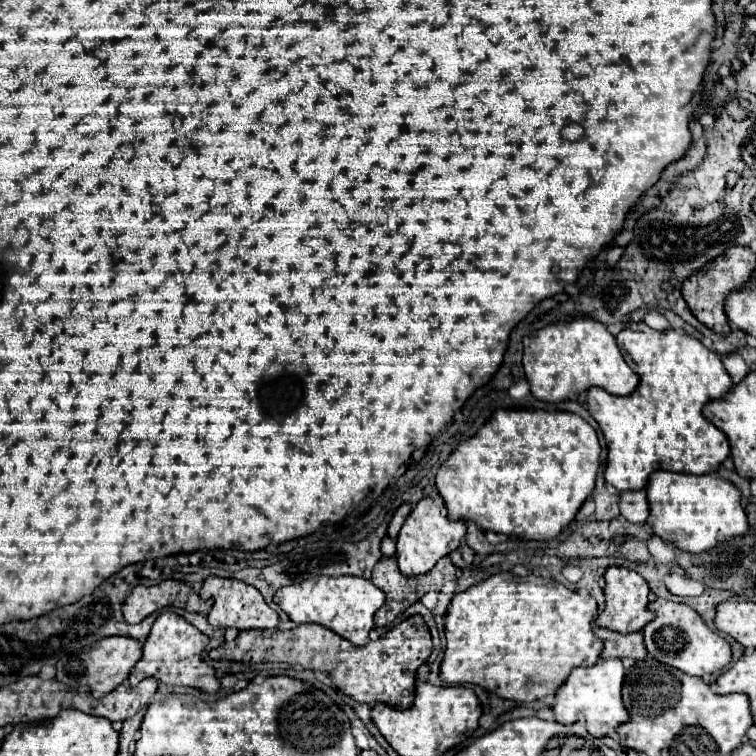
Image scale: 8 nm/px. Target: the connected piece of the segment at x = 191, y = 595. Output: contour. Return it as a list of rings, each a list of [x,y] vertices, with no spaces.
[[[166,579],[152,587],[146,587],[146,585],[134,587],[130,597],[124,601],[122,611],[128,623],[140,623],[150,613],[168,605],[190,609],[190,611],[204,611],[208,609],[210,599],[208,601],[200,599],[198,593],[184,581]]]

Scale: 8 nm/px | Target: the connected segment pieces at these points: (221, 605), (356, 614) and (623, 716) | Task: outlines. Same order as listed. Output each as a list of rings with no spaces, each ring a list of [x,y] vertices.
[[[210,575],[202,589],[200,597],[212,597],[214,605],[208,613],[208,623],[214,627],[236,627],[236,629],[274,629],[278,625],[278,613],[262,599],[260,591],[256,587],[250,587],[248,583],[242,583],[238,579],[224,579]]]
[[[318,575],[314,579],[306,579],[298,585],[288,585],[276,591],[274,601],[294,623],[318,623],[340,637],[348,639],[354,645],[366,645],[368,633],[374,627],[374,613],[384,605],[384,593],[364,577],[344,575],[344,577],[324,577]]]
[[[602,659],[592,667],[576,667],[566,683],[556,691],[554,713],[556,721],[570,725],[576,721],[586,721],[586,729],[594,737],[606,737],[618,725],[630,719],[622,703],[622,685],[624,685],[624,665],[622,659]]]

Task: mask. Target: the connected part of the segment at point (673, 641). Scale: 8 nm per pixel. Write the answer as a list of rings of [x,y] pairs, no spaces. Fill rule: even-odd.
[[[656,599],[648,605],[650,611],[656,613],[656,617],[642,629],[644,643],[648,653],[670,667],[676,667],[690,675],[704,675],[704,673],[716,673],[730,665],[732,661],[732,647],[730,643],[718,635],[716,631],[708,629],[704,619],[694,611],[690,605],[668,601],[668,599]]]

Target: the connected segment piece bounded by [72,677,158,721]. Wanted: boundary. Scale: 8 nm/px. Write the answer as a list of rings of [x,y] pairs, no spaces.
[[[146,677],[136,687],[126,687],[126,683],[122,683],[102,699],[94,699],[92,695],[86,697],[74,695],[72,705],[90,715],[100,715],[110,721],[126,721],[148,705],[156,689],[158,689],[158,679]]]

